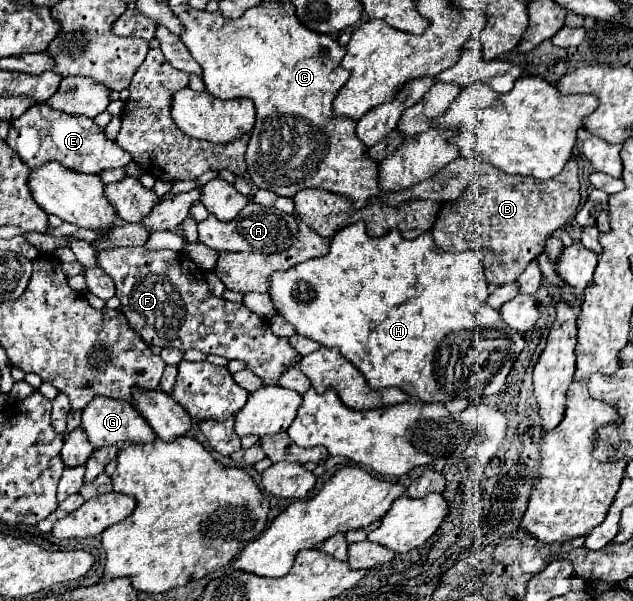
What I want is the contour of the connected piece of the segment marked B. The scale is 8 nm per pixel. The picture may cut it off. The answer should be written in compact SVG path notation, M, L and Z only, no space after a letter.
M571 158L561 174L551 180L537 180L529 176L511 176L501 170L493 170L487 174L481 174L479 180L471 182L465 188L465 194L453 202L445 202L441 206L439 218L433 224L433 240L441 250L467 250L467 248L479 248L485 254L483 268L487 274L487 282L493 286L509 284L519 278L519 274L527 268L527 264L537 258L537 254L545 248L545 238L551 236L555 230L563 228L571 216L575 216L579 206L579 178L577 178L577 162Z

